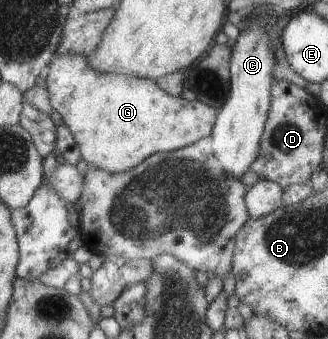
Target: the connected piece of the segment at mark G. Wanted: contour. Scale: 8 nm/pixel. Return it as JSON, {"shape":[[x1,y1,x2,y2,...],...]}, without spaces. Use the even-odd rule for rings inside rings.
{"shape":[[56,52,53,59,49,63,50,72,47,76,47,90,49,91,49,98,51,100,51,106,53,110,58,112,62,116,66,126,70,129,70,132,74,135,75,141,78,143,81,152,81,158,86,162,93,164,97,169,104,169,111,173,121,173,135,166,138,166,143,160,151,157,153,154,164,152,170,152,189,144,194,144,197,140,204,138,211,134,215,125,215,120,218,114,218,110,200,102,198,99,189,101,184,97,175,97,171,94,165,93,159,86,157,81,147,79,144,77,137,77,134,75,119,75,114,73,99,73,99,70,93,69,93,66,89,64,89,55,82,53,58,53]]}

